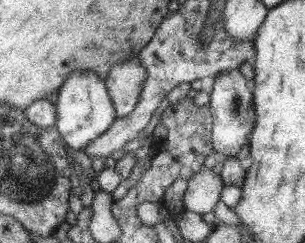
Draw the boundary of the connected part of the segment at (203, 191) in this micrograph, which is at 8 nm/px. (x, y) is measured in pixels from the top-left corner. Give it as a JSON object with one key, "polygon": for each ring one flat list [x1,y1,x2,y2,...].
{"polygon":[[201,169,189,179,187,190,184,193,184,210,200,215,211,212,221,198,223,179,212,169]]}

